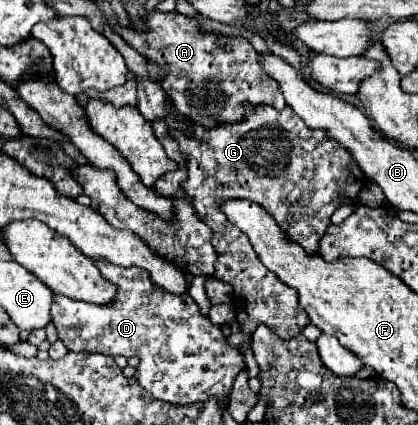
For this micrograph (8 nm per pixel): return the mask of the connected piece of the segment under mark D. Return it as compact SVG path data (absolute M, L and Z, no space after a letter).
M93 259L93 263L97 265L97 269L101 269L101 275L107 281L113 281L113 285L117 287L117 299L113 299L113 305L89 305L81 301L69 301L67 297L53 299L51 321L57 327L59 339L67 345L69 351L89 351L111 357L139 357L141 363L137 367L135 379L153 397L167 403L189 405L197 401L207 401L209 397L229 397L237 373L245 369L245 357L239 353L237 347L229 345L229 339L223 335L221 325L211 323L209 317L201 313L199 305L189 293L175 295L165 291L151 281L145 269L117 267L109 265L109 261L105 259Z

